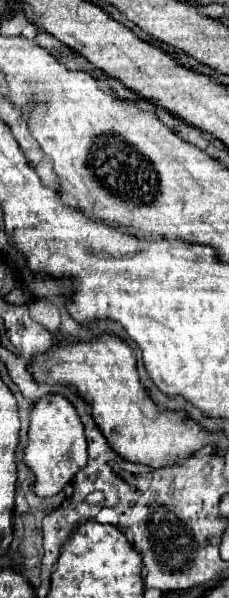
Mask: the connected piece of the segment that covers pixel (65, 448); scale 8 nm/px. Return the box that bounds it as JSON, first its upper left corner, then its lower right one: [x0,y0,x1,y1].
[25,396,87,498]

